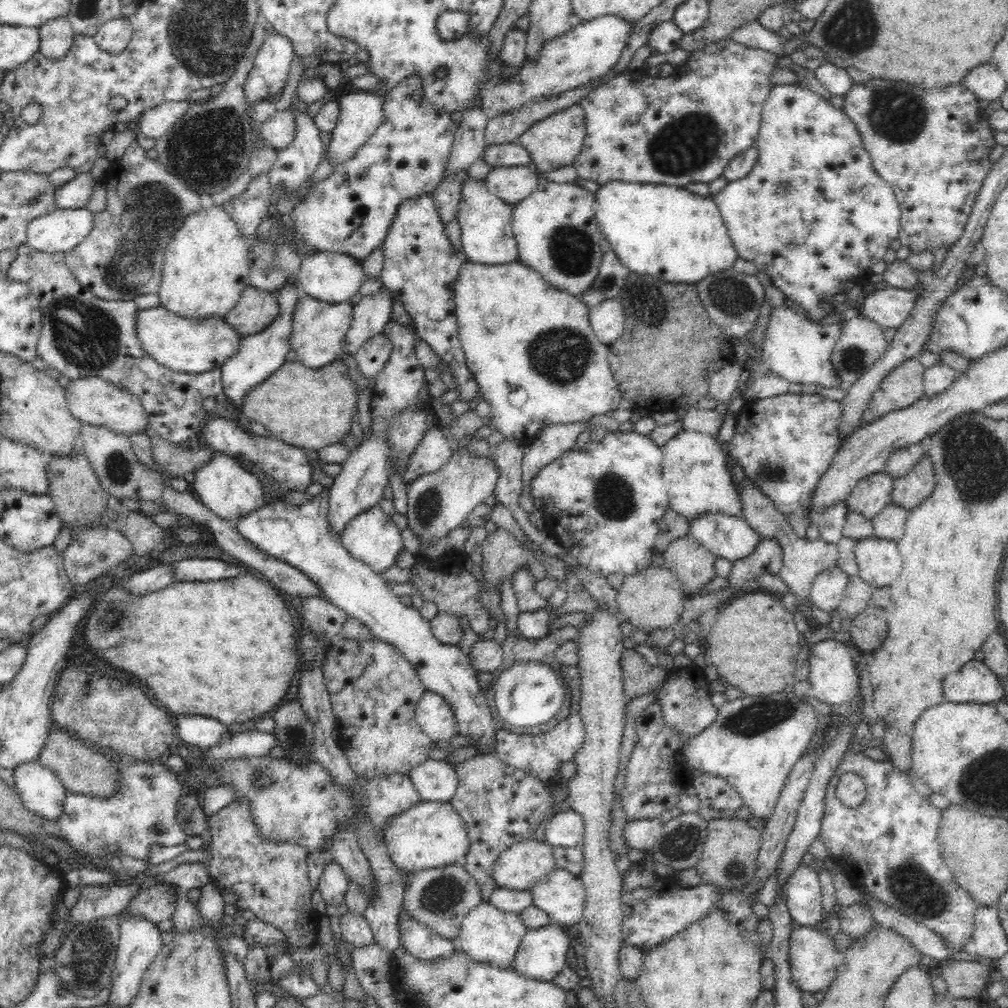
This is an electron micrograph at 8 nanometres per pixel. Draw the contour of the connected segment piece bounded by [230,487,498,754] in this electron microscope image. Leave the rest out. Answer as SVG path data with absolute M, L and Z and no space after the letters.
M323 487L323 491L313 497L300 505L279 498L230 522L247 542L261 552L306 574L324 593L324 598L351 618L364 623L374 638L395 646L417 670L425 690L435 692L449 702L459 734L468 736L470 743L481 746L483 753L494 753L494 732L498 729L498 720L490 712L478 685L478 671L472 666L469 655L464 654L458 645L438 642L432 634L431 622L421 618L418 610L406 607L400 596L387 587L380 573L374 572L344 548L341 535L330 527L330 489Z

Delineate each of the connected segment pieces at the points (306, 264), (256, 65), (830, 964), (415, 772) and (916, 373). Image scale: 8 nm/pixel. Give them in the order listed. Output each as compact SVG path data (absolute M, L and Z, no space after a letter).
M314 252L303 257L297 282L311 297L336 304L348 302L358 292L365 278L361 261L340 252Z
M267 34L243 85L252 113L256 102L276 99L280 95L288 80L293 58L294 50L286 36Z
M809 926L793 928L788 940L788 956L792 981L801 992L816 993L828 989L836 979L840 958L825 931Z
M426 760L414 767L408 777L422 801L446 802L458 786L455 769L444 760Z
M909 358L888 370L878 388L872 392L872 398L862 412L861 424L870 424L881 416L913 405L924 397L924 373L925 368L918 358Z

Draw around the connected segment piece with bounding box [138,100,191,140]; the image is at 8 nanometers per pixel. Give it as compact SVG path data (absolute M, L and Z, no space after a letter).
M189 100L164 101L154 108L146 109L139 117L138 130L142 132L142 137L161 138L190 105Z

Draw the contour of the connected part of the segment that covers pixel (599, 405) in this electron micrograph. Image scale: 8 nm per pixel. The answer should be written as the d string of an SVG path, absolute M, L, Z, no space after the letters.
M518 259L506 262L506 264L480 264L479 262L466 260L460 266L458 273L453 288L458 336L461 340L466 365L472 371L483 399L487 400L491 407L488 417L492 420L491 426L495 430L500 430L505 438L517 438L520 443L525 444L529 439L534 438L536 432L540 428L544 428L546 424L568 424L570 422L589 421L596 414L608 415L608 410L616 410L618 408L618 402L620 402L620 398L623 396L618 390L616 380L612 377L612 371L610 370L610 365L608 365L609 345L600 342L594 334L588 320L590 308L580 301L578 297L546 283L540 272L530 268L530 266L526 266Z

